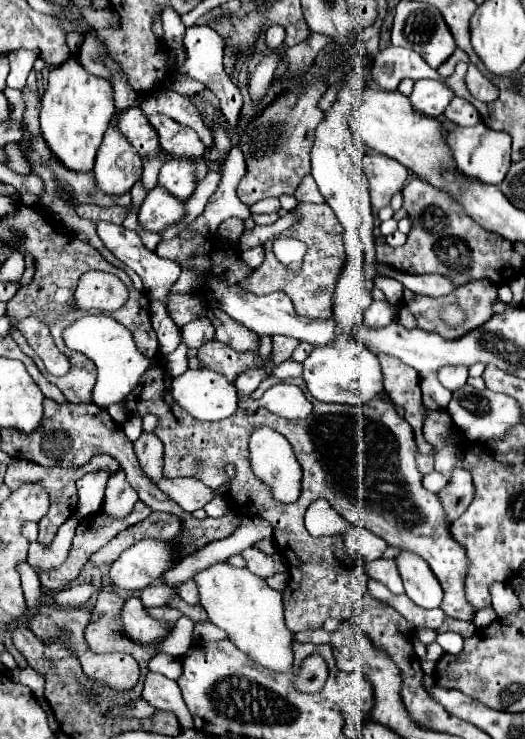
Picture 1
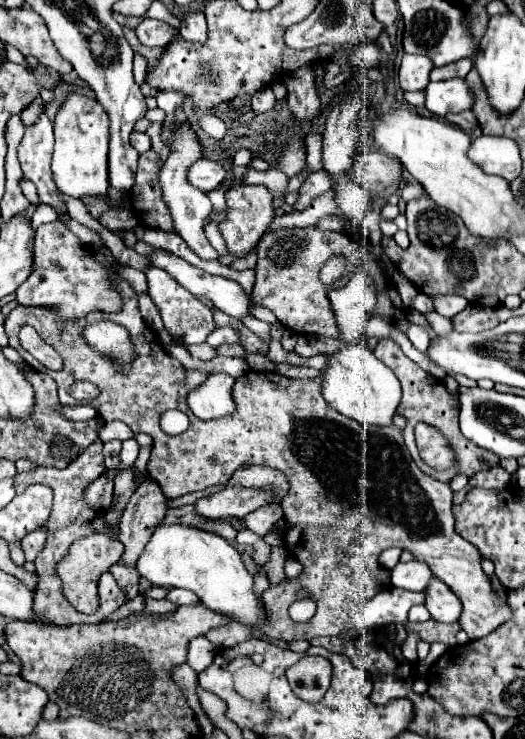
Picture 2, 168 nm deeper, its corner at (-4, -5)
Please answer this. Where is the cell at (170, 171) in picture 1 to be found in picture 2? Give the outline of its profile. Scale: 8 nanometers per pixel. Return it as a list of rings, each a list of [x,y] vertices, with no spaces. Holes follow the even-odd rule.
[[[202,158],[200,162],[196,162],[190,170],[188,170],[188,180],[202,192],[210,192],[216,190],[218,186],[222,186],[222,182],[226,180],[226,170],[222,168],[222,164],[214,162],[214,160],[206,160]]]

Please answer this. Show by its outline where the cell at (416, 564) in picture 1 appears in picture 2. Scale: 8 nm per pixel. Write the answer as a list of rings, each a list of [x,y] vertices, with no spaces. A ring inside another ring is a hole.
[[[432,578],[432,582],[426,586],[426,610],[430,616],[438,622],[458,622],[462,614],[462,602],[460,598],[438,578]]]

